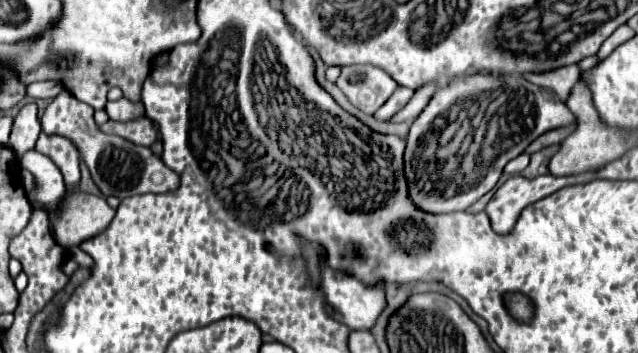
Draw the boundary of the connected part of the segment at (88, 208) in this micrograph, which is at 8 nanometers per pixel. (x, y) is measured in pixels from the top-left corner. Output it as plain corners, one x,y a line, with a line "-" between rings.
74,190
64,198
60,210
48,212
48,216
58,244
72,248
106,230
114,218
114,210
104,200

